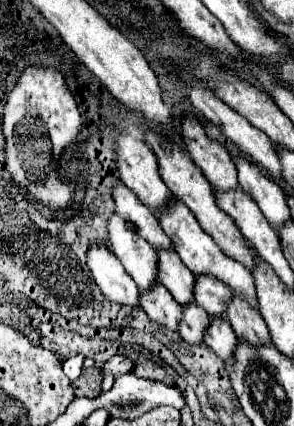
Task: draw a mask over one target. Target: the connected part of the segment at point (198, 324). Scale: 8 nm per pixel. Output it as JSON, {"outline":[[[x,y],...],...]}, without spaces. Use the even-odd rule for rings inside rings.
{"outline":[[[190,302],[186,306],[182,306],[182,320],[178,324],[178,332],[180,336],[188,342],[188,344],[200,344],[204,338],[204,330],[210,322],[208,314],[204,314],[204,308],[200,308],[196,302]]]}

